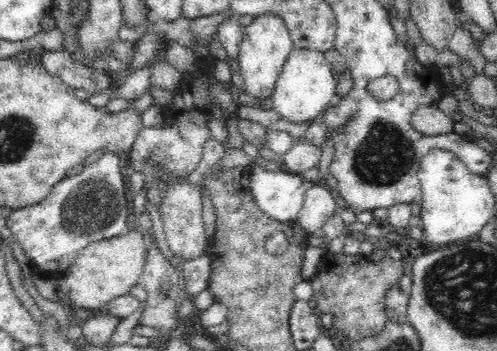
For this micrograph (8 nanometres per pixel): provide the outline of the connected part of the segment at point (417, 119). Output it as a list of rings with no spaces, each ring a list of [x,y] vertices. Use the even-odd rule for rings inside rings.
[[[436,103],[418,106],[410,116],[412,128],[426,135],[448,134],[453,131],[454,123],[453,118],[444,114]]]

